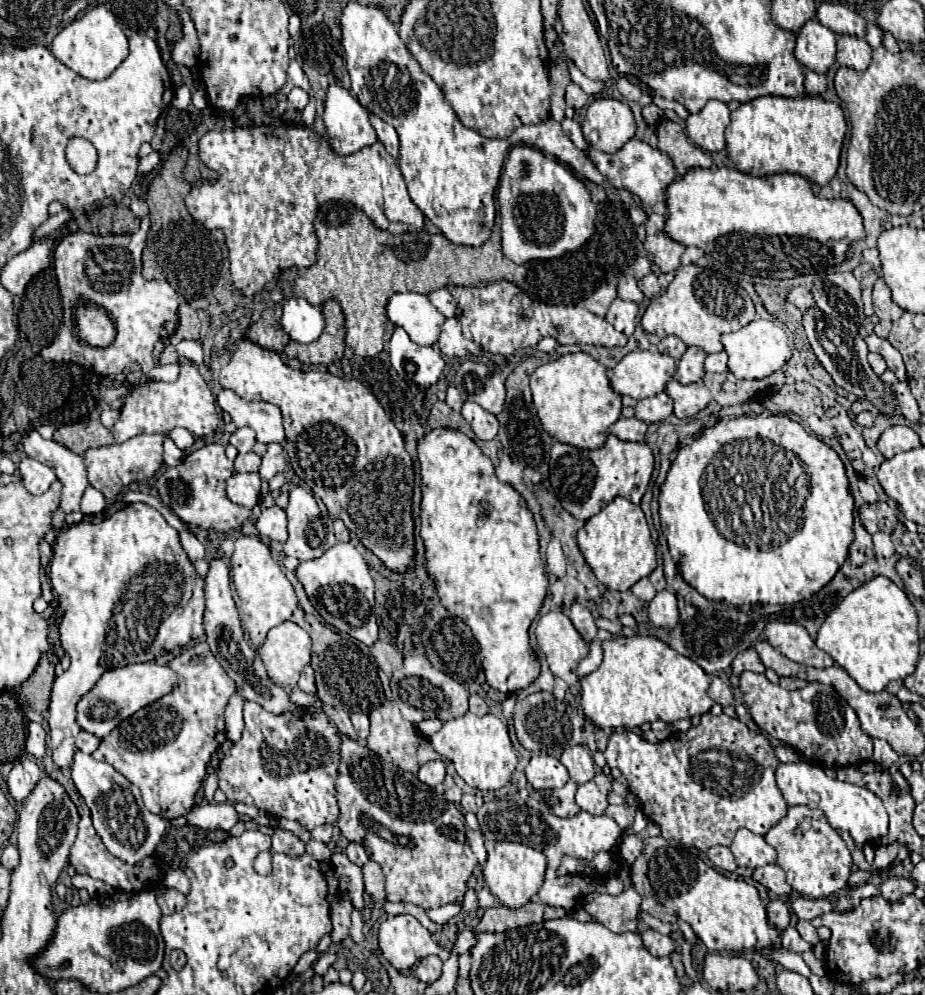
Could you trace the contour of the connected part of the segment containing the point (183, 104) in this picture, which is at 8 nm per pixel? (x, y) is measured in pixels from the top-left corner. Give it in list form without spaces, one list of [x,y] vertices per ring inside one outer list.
[[[185,85],[177,87],[175,97],[173,97],[171,105],[173,105],[175,109],[187,109],[187,105],[189,105],[189,103],[191,103],[191,93],[189,93],[189,89],[187,89]]]

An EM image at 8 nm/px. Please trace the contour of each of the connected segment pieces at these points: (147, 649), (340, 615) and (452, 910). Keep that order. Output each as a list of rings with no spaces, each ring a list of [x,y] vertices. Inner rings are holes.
[[[131,503],[101,523],[81,521],[61,529],[53,545],[49,581],[65,611],[59,625],[59,639],[61,647],[71,657],[71,667],[53,683],[47,725],[53,761],[61,769],[69,769],[75,753],[75,735],[81,731],[75,707],[79,699],[95,687],[105,671],[119,669],[129,663],[153,661],[165,653],[187,647],[193,641],[205,639],[205,579],[197,575],[187,553],[181,549],[177,531],[165,521],[165,517],[145,503]]]
[[[337,543],[331,549],[327,549],[319,559],[299,563],[299,567],[295,569],[295,573],[297,573],[297,579],[301,581],[301,585],[305,587],[309,599],[317,599],[319,597],[323,601],[325,609],[333,615],[331,617],[331,625],[335,629],[339,629],[341,633],[349,633],[351,637],[359,639],[367,647],[377,641],[377,619],[375,619],[375,615],[371,611],[371,607],[375,603],[373,601],[373,579],[369,575],[369,567],[367,567],[365,559],[361,557],[361,553],[351,543]]]
[[[449,903],[449,905],[443,905],[443,907],[439,907],[439,909],[429,909],[427,915],[429,915],[429,919],[431,919],[433,923],[437,923],[437,925],[445,925],[451,917],[459,915],[461,909],[463,909],[461,903]]]

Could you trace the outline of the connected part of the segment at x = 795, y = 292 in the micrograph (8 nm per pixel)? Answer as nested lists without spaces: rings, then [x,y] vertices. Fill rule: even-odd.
[[[793,287],[787,295],[787,301],[793,303],[797,309],[801,311],[809,311],[815,307],[815,301],[813,301],[813,295],[805,289],[805,287]]]

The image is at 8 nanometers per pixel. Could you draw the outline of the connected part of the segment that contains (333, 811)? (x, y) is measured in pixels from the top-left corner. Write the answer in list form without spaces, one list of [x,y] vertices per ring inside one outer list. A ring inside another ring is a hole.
[[[253,701],[245,703],[245,729],[243,737],[225,753],[217,769],[219,789],[227,795],[229,803],[247,803],[255,805],[275,817],[297,819],[309,831],[317,825],[333,823],[339,815],[335,799],[335,775],[339,765],[339,731],[331,719],[317,711],[317,717],[293,719],[291,715],[271,715]]]

